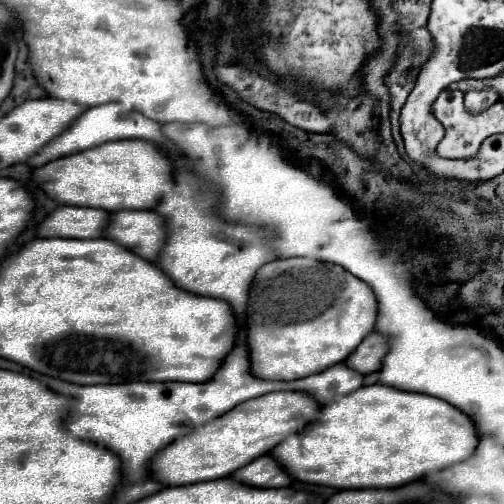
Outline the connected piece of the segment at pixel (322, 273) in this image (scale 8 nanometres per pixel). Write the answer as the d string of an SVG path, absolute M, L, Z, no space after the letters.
M282 258L282 260L268 262L258 270L254 284L250 288L250 302L248 302L246 316L248 316L248 344L250 344L250 352L252 352L252 372L256 372L256 376L266 378L266 380L298 380L300 376L310 376L310 374L322 372L324 368L330 368L332 364L344 362L358 348L358 344L374 330L374 324L378 318L378 302L376 302L372 288L368 288L366 282L352 276L342 266L336 266L330 262L320 262L316 258Z

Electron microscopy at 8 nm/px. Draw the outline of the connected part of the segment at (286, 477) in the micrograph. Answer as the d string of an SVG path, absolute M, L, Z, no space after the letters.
M270 454L260 456L260 460L240 468L240 472L234 472L232 478L256 488L282 488L294 482L292 476L280 466L278 460L272 460Z

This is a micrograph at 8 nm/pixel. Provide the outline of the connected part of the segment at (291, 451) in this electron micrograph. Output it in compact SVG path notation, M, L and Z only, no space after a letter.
M384 384L330 400L320 416L270 454L300 482L348 488L398 488L472 458L478 446L474 420L446 400Z

